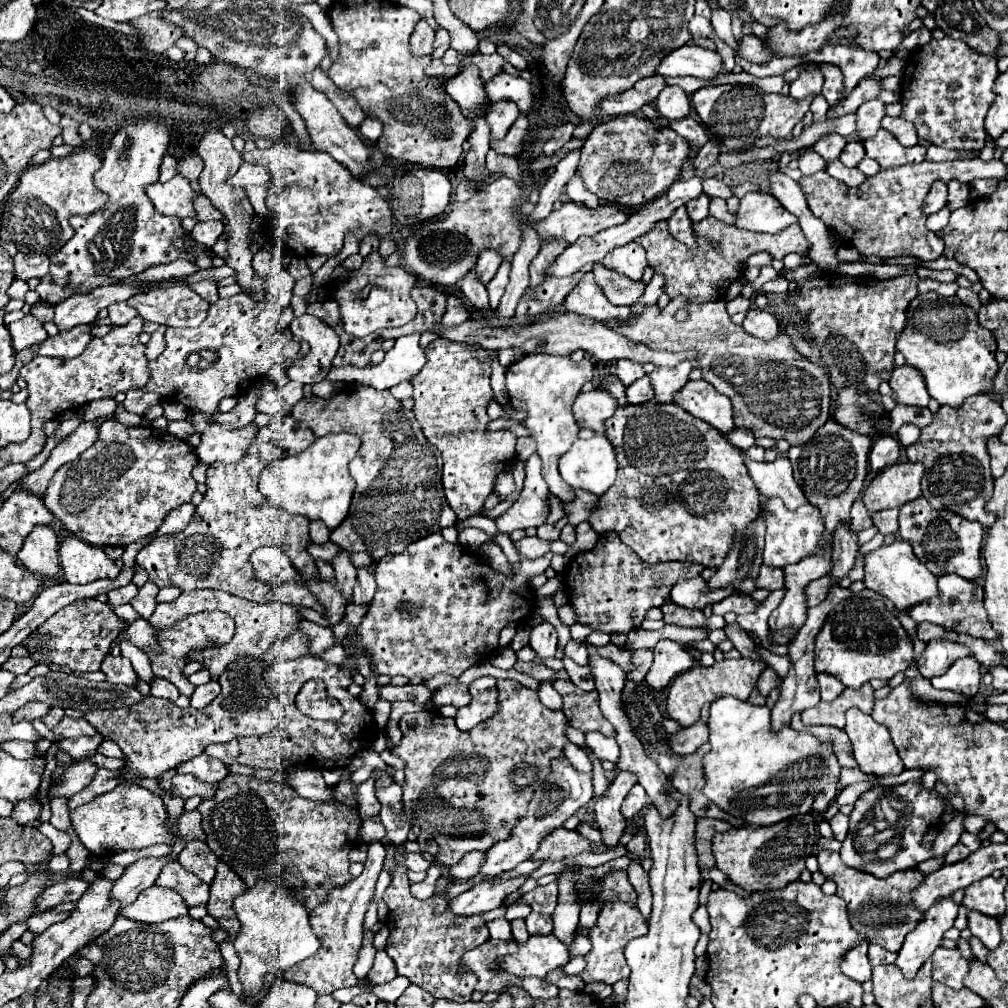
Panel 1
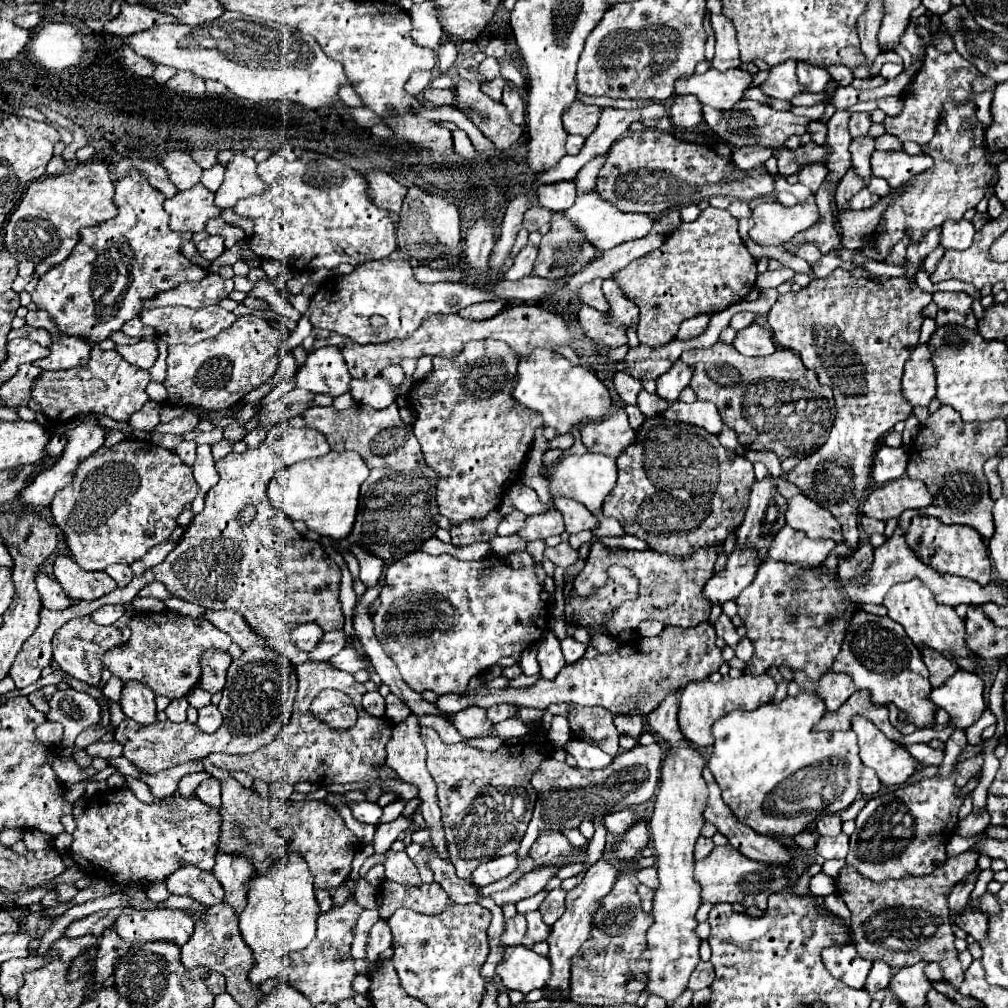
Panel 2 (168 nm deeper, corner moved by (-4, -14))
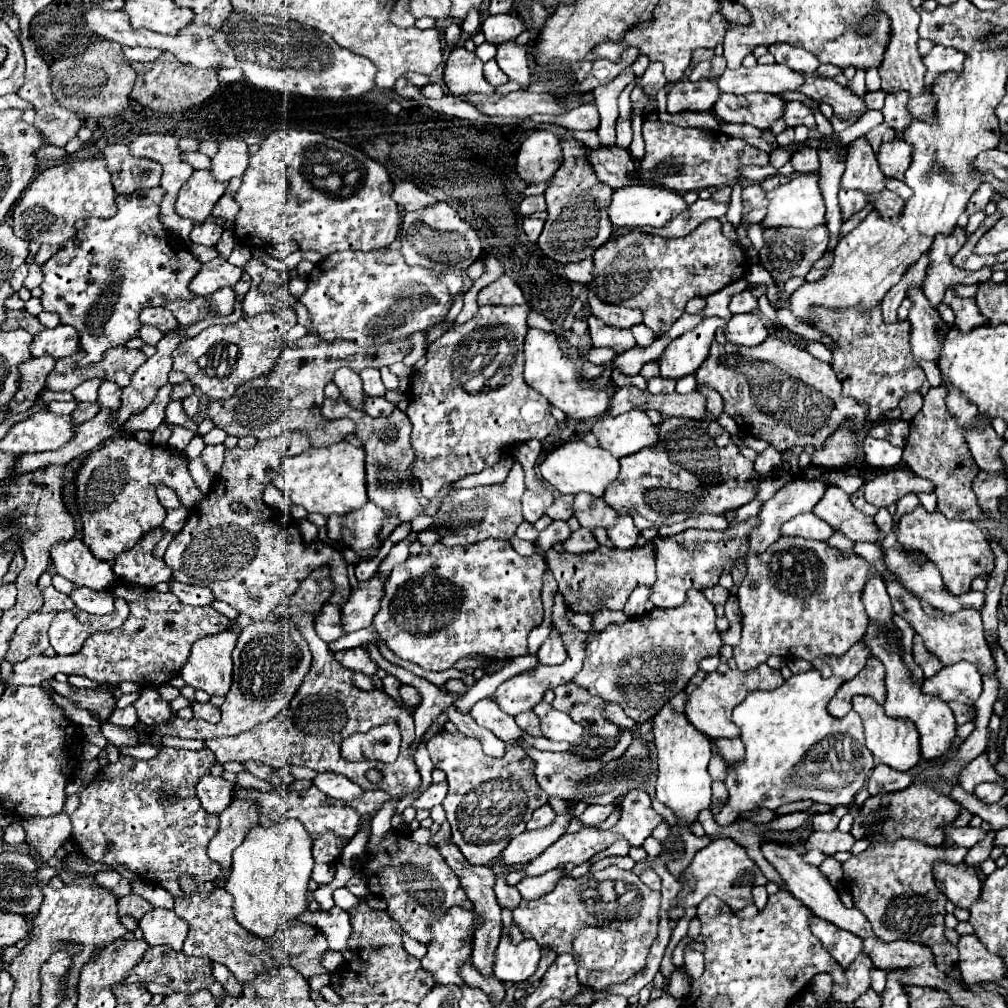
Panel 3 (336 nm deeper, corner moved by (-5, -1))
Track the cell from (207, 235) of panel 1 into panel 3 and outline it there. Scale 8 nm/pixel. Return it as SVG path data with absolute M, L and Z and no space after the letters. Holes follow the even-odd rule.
M205 221L205 223L199 223L193 227L189 239L197 245L207 245L207 247L213 247L217 245L217 241L221 239L221 233L223 233L223 227L219 223L211 223L211 221Z

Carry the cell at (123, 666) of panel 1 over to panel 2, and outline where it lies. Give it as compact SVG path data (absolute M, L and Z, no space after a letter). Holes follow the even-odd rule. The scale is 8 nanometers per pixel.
M126 682L122 686L120 706L128 718L140 724L152 724L156 720L154 692L142 682Z

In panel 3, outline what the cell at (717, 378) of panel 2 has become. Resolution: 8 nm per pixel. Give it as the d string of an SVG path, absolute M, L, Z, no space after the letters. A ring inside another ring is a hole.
M769 335L761 345L755 347L713 343L707 361L703 361L695 377L699 383L705 383L719 391L719 395L723 397L725 413L735 419L741 433L765 439L779 451L795 445L815 445L815 449L821 449L827 437L831 437L847 419L853 421L857 429L861 429L867 419L867 405L861 405L853 397L845 397L841 393L841 383L829 363L815 359L805 349L791 345L789 341L783 341L775 335Z

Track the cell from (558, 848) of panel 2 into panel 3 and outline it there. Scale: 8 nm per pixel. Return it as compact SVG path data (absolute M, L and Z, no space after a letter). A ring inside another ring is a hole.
M547 803L547 805L543 805L543 807L539 807L539 809L533 811L533 817L531 817L531 821L527 823L527 829L533 831L533 829L547 827L547 825L553 821L553 817L555 817L555 811L553 811L551 805Z

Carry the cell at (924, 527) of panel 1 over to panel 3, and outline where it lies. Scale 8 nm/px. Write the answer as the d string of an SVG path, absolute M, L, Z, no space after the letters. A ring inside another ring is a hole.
M921 505L903 515L897 527L897 541L909 549L921 551L931 557L943 575L945 589L951 595L963 595L971 589L971 581L981 575L989 575L993 567L993 553L989 549L987 535L973 521L949 521L939 511L927 513Z

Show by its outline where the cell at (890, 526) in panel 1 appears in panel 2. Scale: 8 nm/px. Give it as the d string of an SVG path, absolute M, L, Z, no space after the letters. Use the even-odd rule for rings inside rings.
M862 518L862 528L864 532L870 536L870 534L884 534L884 522L882 520L870 520L870 518Z

